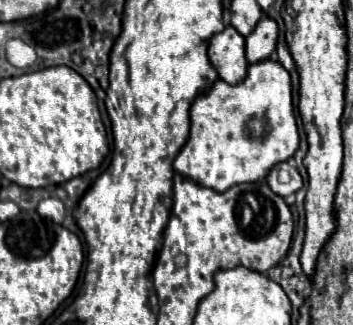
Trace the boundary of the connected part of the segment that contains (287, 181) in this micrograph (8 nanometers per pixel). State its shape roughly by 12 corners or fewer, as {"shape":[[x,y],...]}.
{"shape":[[290,163],[276,165],[268,185],[280,197],[302,187],[302,177]]}

